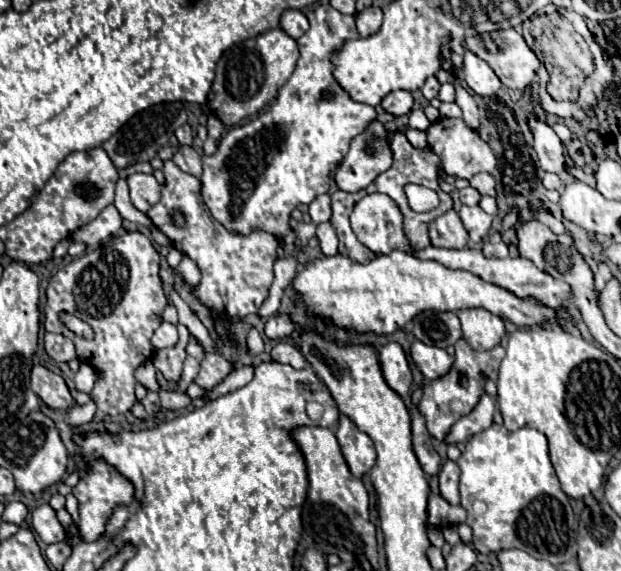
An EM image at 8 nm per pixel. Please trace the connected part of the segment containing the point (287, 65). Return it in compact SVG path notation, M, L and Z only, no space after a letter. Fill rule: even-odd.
M280 27L230 47L216 65L216 79L212 83L212 91L208 93L210 111L226 127L238 125L242 119L254 115L276 97L278 89L292 75L296 61L298 61L298 45Z

